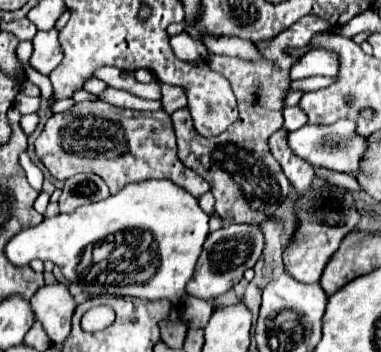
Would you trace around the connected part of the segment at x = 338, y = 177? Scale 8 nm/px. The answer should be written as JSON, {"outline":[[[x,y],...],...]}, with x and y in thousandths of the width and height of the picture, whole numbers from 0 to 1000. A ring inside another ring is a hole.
{"outline":[[[824,472],[824,483],[832,500],[850,503],[871,523],[913,540],[955,543],[953,534],[940,523],[934,509],[919,494],[892,491],[832,472]]]}

